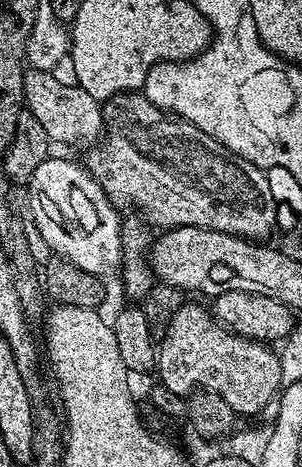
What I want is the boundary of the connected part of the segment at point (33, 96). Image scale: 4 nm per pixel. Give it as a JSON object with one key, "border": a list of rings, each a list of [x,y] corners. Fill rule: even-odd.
{"border":[[[28,69],[24,72],[24,105],[46,129],[53,144],[69,143],[72,147],[88,147],[101,142],[104,134],[104,111],[101,104],[81,87],[62,85],[51,71]]]}

